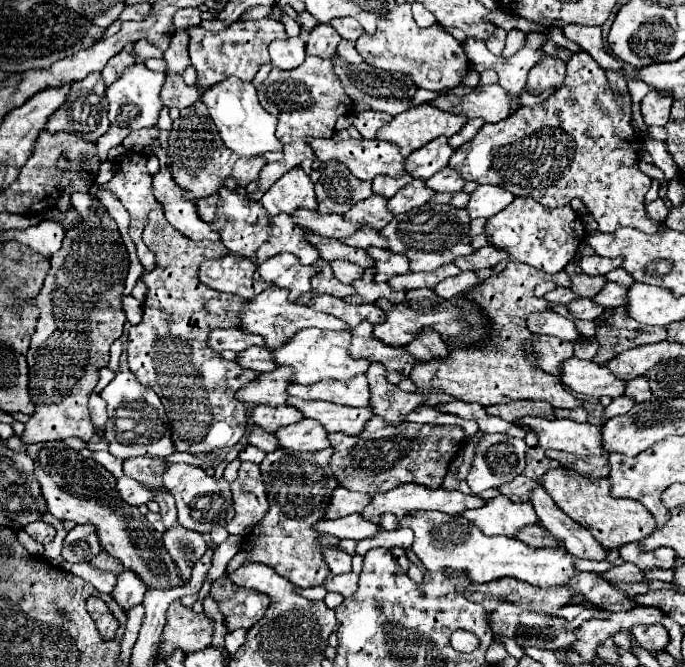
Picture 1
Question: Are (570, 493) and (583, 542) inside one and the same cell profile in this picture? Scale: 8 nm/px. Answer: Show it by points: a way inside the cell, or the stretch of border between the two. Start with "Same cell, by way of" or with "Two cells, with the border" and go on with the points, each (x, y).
Two cells, with the border (540, 481), (543, 489), (553, 499), (554, 504), (565, 515), (571, 517), (573, 521), (588, 529), (593, 534), (593, 537), (605, 549), (609, 550)

